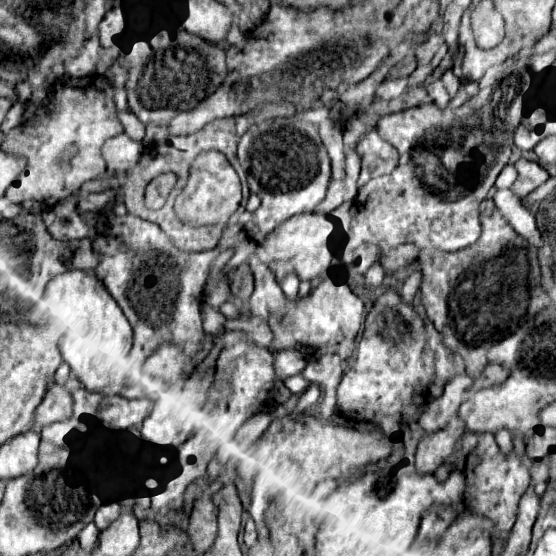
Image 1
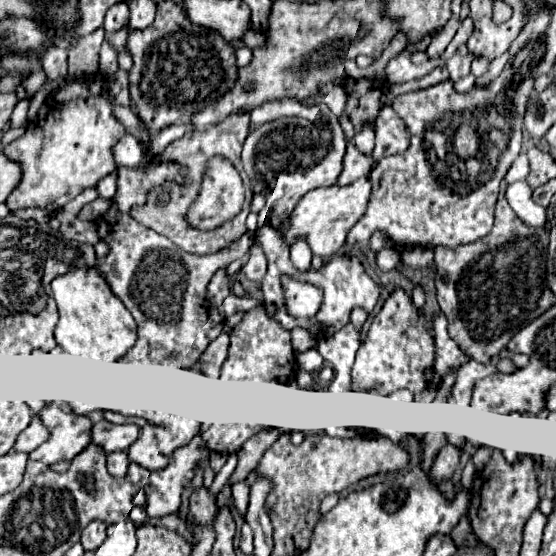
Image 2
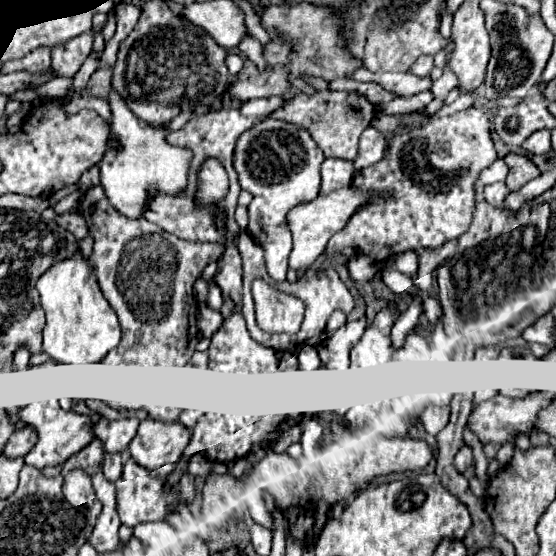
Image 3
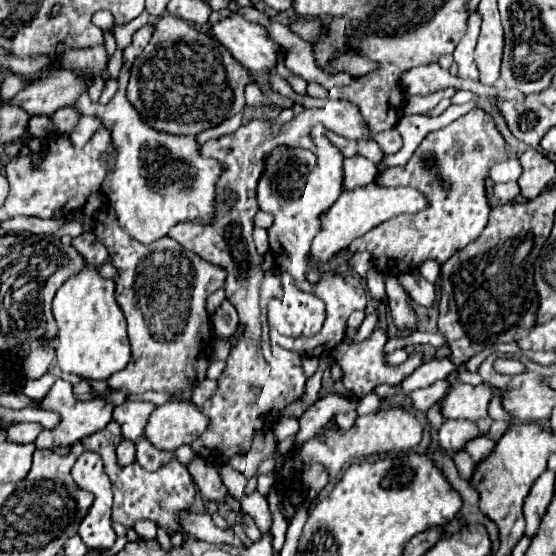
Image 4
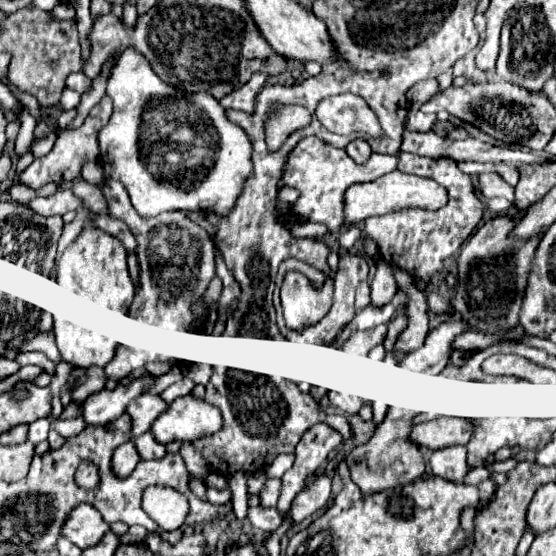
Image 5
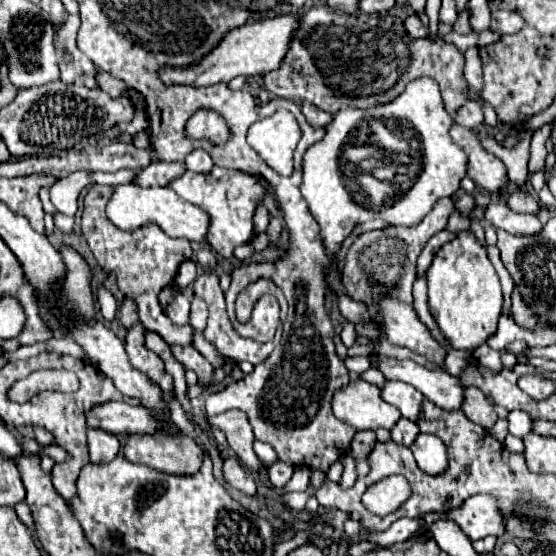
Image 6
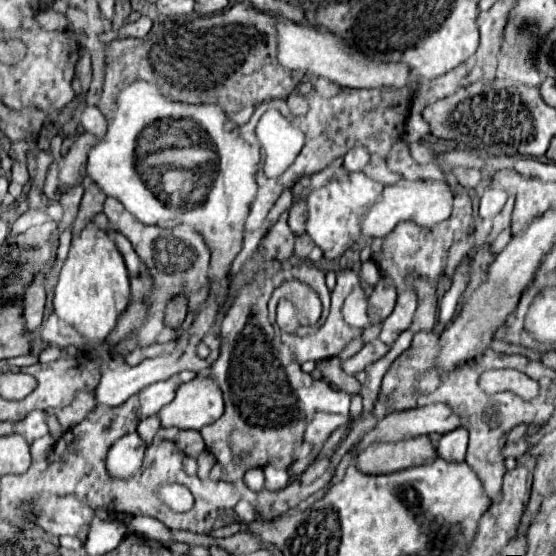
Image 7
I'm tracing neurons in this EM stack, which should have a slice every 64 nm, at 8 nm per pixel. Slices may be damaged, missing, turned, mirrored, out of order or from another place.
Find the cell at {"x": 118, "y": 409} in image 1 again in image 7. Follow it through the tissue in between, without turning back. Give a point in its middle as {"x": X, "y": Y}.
{"x": 154, "y": 399}

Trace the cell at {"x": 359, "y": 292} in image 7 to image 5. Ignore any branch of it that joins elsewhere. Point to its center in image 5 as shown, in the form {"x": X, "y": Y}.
{"x": 362, "y": 299}

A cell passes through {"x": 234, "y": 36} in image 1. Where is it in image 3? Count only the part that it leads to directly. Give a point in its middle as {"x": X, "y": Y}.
{"x": 252, "y": 48}

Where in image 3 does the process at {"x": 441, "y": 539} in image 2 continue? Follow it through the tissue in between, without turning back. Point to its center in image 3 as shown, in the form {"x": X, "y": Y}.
{"x": 450, "y": 552}

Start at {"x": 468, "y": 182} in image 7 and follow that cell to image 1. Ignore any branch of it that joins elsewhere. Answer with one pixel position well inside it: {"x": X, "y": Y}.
{"x": 523, "y": 221}

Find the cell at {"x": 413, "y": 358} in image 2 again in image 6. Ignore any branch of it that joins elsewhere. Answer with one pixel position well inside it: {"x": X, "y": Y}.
{"x": 192, "y": 360}

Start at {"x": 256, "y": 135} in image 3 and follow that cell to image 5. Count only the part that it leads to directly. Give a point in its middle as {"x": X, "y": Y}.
{"x": 323, "y": 172}

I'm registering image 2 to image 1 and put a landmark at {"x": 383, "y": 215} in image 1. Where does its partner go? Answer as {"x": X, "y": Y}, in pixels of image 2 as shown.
{"x": 396, "y": 195}

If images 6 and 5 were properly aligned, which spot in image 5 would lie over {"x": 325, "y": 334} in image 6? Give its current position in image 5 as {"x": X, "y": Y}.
{"x": 233, "y": 321}

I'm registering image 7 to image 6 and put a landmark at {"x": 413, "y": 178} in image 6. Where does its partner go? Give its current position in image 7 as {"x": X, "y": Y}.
{"x": 142, "y": 178}

